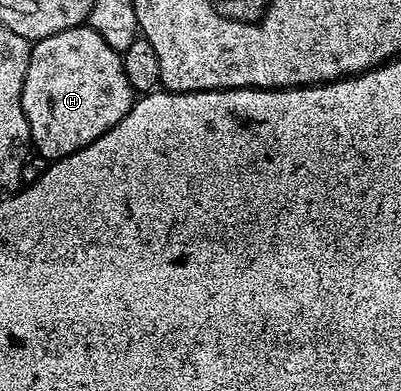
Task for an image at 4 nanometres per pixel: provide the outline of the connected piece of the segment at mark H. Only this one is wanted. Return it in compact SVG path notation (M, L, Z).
M82 25L79 27L72 27L69 30L64 30L61 33L52 34L51 37L36 40L34 45L30 48L27 75L24 78L23 93L21 100L23 101L24 116L27 117L29 136L32 148L37 150L46 158L47 161L54 159L61 159L64 156L69 156L73 153L71 149L71 127L103 127L103 115L121 115L128 117L135 102L136 91L127 79L126 70L123 69L121 59L122 54L111 49L111 45L107 45L103 37L94 31L93 27Z

